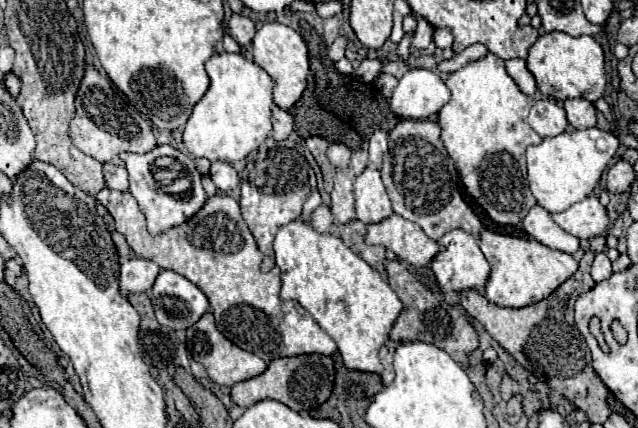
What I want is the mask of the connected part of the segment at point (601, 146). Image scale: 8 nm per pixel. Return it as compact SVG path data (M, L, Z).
M600 128L568 130L554 138L544 138L536 146L530 146L526 150L528 184L536 202L554 214L590 196L618 146L618 138Z

